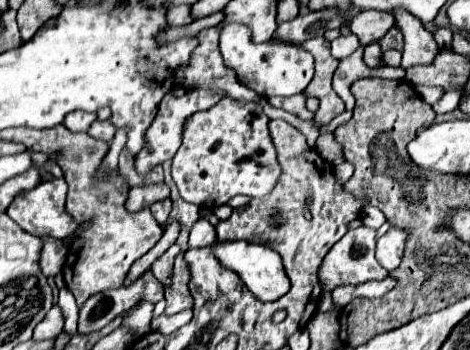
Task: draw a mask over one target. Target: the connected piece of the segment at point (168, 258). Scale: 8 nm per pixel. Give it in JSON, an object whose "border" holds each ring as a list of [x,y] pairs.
{"border":[[[173,244],[163,256],[159,256],[155,262],[153,262],[153,266],[151,266],[151,270],[153,270],[153,274],[155,274],[155,278],[165,286],[165,282],[169,282],[167,280],[167,276],[171,274],[171,268],[173,268],[173,260],[175,260],[175,256],[179,254],[179,246],[177,244]]]}

